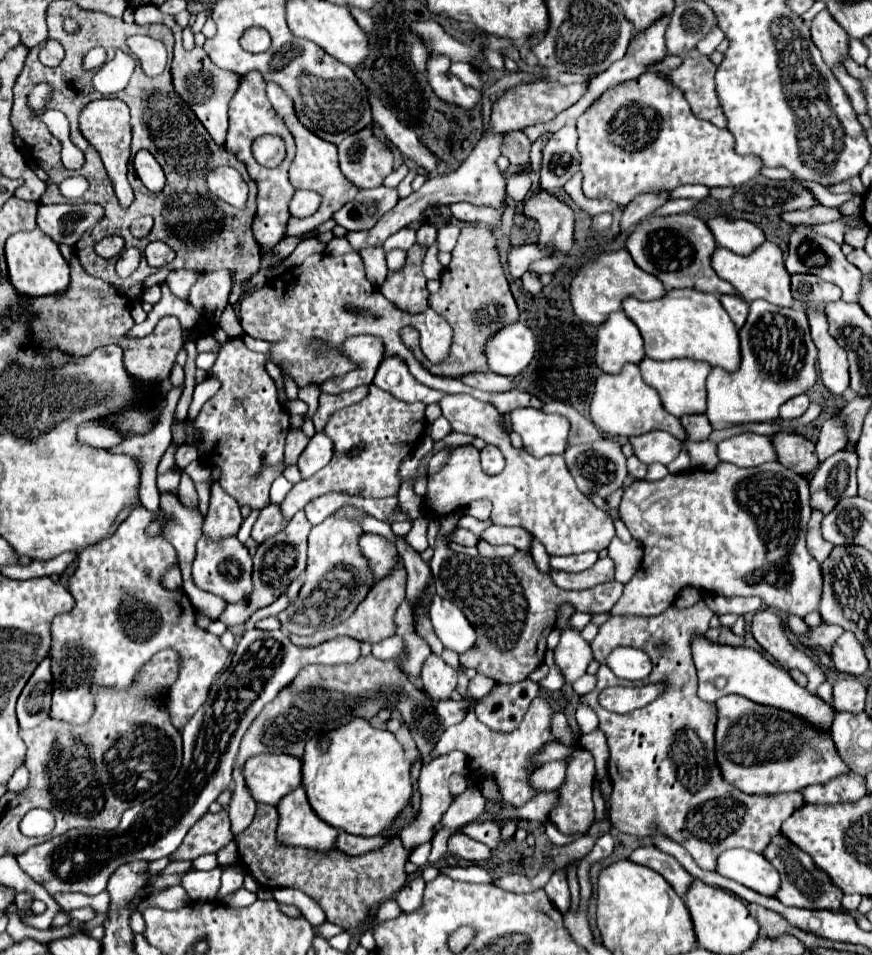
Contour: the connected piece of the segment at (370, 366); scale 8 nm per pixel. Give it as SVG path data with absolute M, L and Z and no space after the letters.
M372 334L352 336L352 338L344 340L344 344L340 346L340 352L344 352L348 356L348 360L352 364L356 364L356 370L344 374L344 376L324 380L320 384L322 392L340 394L346 390L354 390L360 384L370 384L374 378L374 372L382 360L384 342L380 342L380 338L376 338Z

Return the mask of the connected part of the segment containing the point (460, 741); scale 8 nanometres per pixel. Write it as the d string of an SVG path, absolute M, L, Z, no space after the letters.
M534 698L530 704L522 724L504 734L504 732L494 732L488 726L480 724L474 710L468 710L466 718L462 722L458 722L456 726L450 726L438 740L436 748L434 748L434 758L448 754L450 750L460 750L468 756L468 778L472 780L474 786L480 786L482 780L492 778L502 800L512 804L512 806L524 806L528 800L532 800L538 790L534 790L530 786L530 776L532 776L532 768L530 762L532 758L544 748L544 744L554 742L554 734L552 734L552 706L546 698Z

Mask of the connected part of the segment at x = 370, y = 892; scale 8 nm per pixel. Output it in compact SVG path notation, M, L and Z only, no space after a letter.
M258 804L256 814L248 830L236 836L240 866L262 886L262 888L296 888L312 896L326 912L328 922L342 930L356 928L368 920L372 908L394 898L394 894L406 886L408 874L404 864L410 852L404 850L398 836L388 840L382 850L364 856L346 856L340 850L316 852L310 848L292 848L276 840L278 810L276 806Z

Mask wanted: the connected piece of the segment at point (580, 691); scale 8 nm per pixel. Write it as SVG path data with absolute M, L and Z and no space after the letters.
M583 675L581 678L576 680L573 683L574 691L579 695L583 696L591 691L593 691L596 687L597 679L595 675Z

